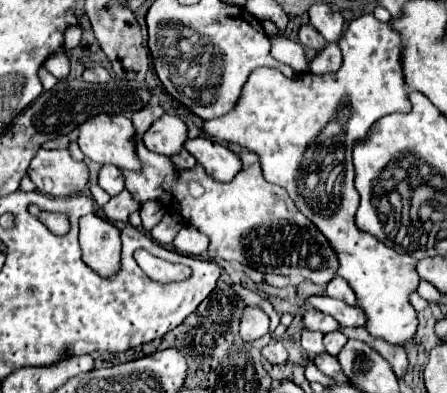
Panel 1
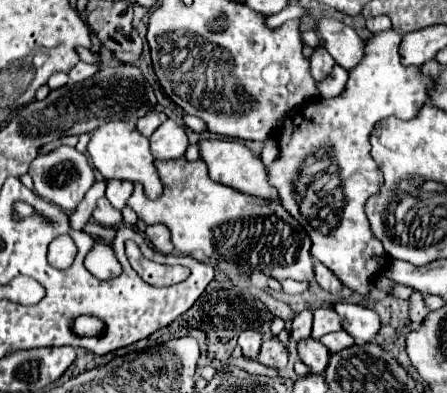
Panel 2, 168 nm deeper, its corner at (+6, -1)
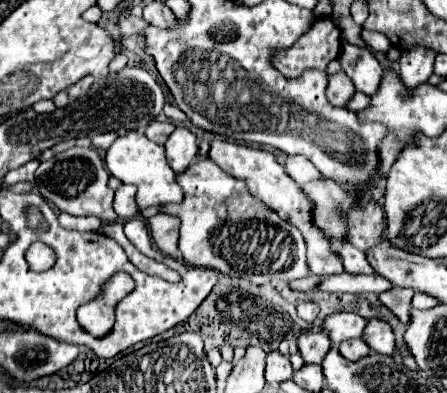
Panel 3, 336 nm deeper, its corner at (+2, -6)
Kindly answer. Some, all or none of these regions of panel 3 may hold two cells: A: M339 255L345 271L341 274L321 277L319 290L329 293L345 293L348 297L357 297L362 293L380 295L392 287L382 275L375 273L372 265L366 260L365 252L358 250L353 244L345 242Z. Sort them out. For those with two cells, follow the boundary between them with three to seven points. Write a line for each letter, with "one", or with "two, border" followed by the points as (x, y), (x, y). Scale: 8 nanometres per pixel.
A: two, border (344, 271), (351, 273), (374, 273)

